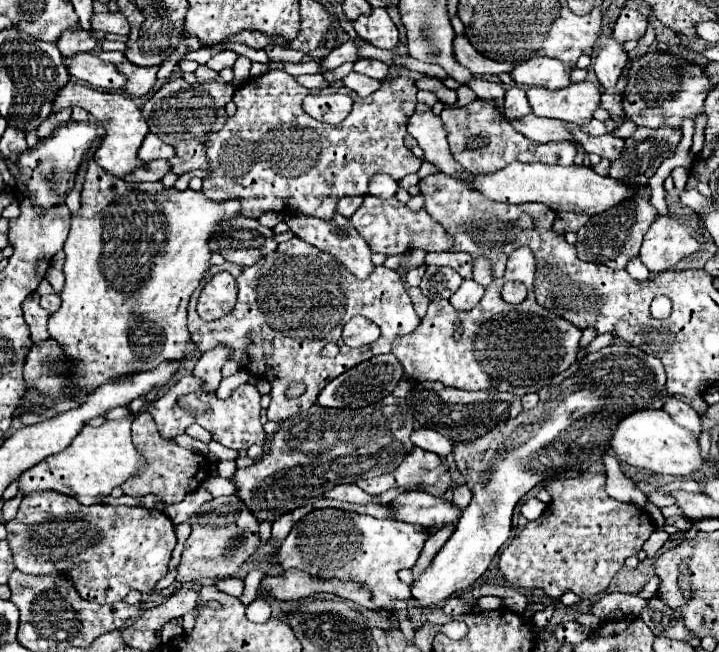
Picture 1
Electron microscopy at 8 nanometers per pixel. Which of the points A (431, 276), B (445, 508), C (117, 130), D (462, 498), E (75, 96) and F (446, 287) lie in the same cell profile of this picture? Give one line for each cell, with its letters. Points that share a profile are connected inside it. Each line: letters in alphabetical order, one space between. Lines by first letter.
A F
B
C E
D

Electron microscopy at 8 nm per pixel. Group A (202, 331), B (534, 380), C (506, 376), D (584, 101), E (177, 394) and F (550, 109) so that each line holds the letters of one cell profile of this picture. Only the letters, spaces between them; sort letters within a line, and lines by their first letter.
A
B C
D F
E

